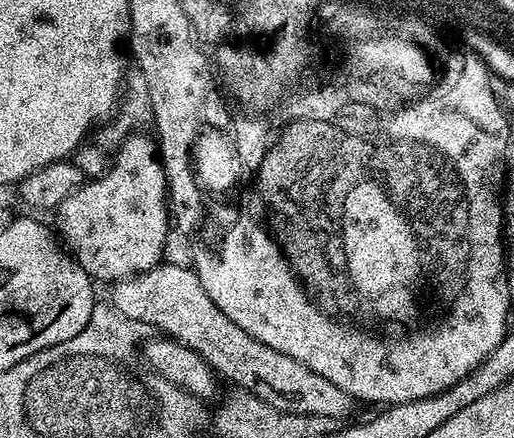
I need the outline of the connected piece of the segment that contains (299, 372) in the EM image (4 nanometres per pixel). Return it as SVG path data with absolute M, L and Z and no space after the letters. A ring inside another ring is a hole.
M161 262L158 267L151 267L150 270L144 271L141 275L132 275L129 279L117 279L111 284L112 299L111 306L121 311L126 317L134 321L142 321L148 324L149 328L158 330L169 339L175 339L176 342L194 349L206 362L212 366L217 376L226 378L232 382L241 391L248 391L254 397L266 401L274 409L279 411L289 411L292 415L318 415L326 417L330 421L344 419L351 413L355 407L358 407L357 400L353 399L350 393L338 389L338 385L333 385L326 381L318 373L314 373L302 361L294 361L294 357L286 357L286 353L278 353L278 349L270 349L270 345L262 345L246 329L238 329L214 301L202 289L202 281L196 276L192 267L183 267L168 262Z

